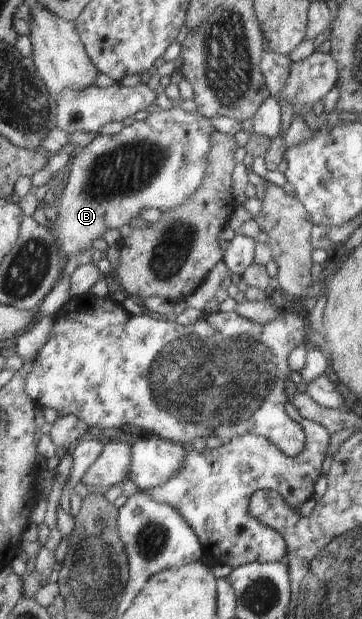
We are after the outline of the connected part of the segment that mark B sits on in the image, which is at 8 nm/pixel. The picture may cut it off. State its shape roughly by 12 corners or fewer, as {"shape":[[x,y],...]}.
{"shape":[[153,111],[79,148],[48,223],[66,259],[203,182],[211,120]]}

